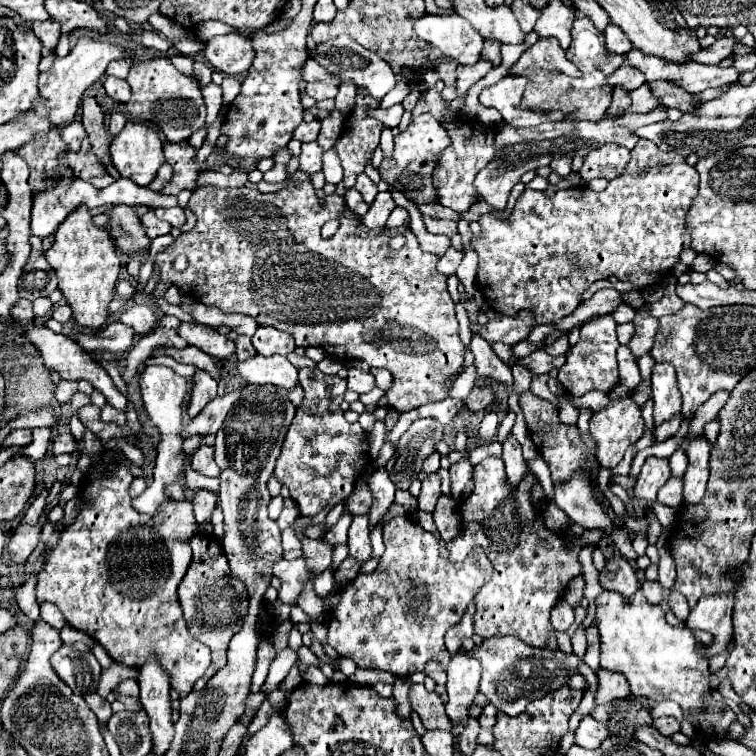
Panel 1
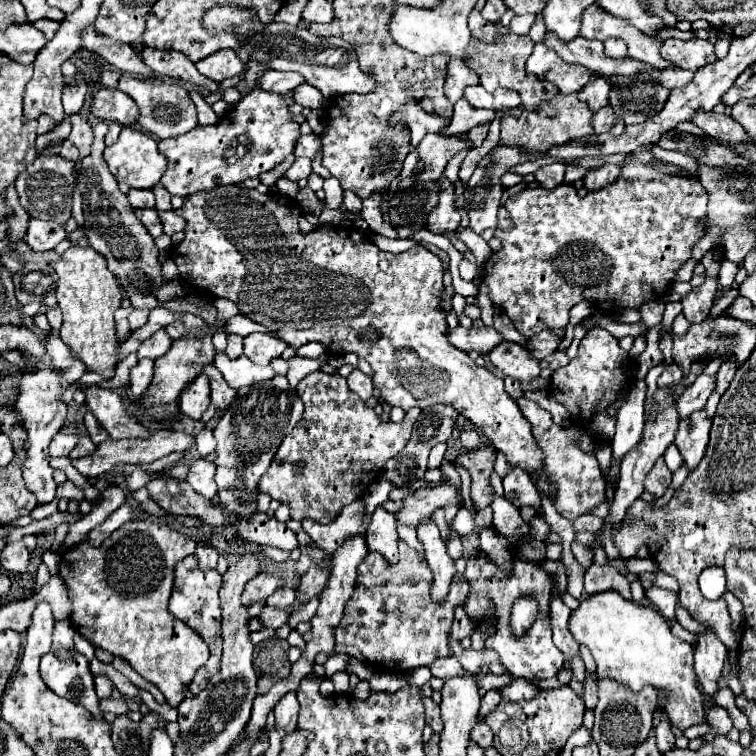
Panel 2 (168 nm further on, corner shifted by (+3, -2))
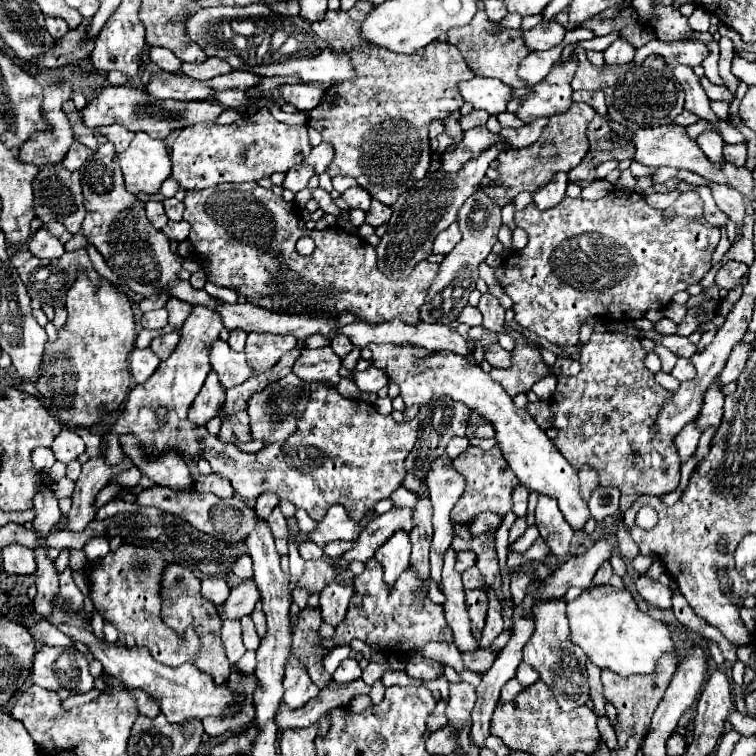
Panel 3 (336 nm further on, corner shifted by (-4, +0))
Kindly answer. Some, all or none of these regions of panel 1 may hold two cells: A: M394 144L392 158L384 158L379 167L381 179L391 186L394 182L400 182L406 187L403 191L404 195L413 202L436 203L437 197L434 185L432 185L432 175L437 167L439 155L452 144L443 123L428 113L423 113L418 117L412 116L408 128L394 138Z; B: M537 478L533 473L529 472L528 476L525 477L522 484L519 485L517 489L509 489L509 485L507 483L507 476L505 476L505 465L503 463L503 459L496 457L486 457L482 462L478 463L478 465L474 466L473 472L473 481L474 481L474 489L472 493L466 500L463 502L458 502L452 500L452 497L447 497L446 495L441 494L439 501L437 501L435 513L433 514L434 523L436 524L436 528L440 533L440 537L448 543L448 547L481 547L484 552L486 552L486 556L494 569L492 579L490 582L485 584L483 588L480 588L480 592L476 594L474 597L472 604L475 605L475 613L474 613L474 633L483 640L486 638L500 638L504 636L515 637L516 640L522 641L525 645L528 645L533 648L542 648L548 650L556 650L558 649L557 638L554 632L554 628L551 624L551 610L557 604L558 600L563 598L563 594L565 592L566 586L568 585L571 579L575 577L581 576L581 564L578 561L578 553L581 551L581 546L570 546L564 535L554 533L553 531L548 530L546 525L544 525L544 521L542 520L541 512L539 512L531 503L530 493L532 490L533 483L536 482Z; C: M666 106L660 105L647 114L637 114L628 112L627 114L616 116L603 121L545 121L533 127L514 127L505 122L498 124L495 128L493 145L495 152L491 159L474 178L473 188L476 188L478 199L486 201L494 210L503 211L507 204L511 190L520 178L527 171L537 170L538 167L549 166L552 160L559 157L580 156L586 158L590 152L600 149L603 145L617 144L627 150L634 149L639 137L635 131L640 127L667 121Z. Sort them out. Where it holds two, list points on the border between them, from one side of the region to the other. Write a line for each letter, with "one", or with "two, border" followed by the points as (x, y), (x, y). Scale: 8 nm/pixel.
A: one
B: two, border (461, 502), (459, 506), (460, 530), (449, 541)
C: one

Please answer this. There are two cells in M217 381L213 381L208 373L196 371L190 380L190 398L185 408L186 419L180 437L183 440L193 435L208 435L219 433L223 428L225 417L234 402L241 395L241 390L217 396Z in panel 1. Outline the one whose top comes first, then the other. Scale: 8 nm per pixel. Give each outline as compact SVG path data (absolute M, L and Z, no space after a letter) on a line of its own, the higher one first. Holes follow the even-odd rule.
M196 371L190 380L190 398L185 408L186 417L197 417L198 414L217 397L217 381L208 373Z
M241 390L224 394L222 397L215 397L211 403L208 403L197 417L184 419L180 437L183 440L193 435L201 435L202 438L208 435L219 433L223 428L225 417L228 416L229 409L232 409L234 402L241 395Z

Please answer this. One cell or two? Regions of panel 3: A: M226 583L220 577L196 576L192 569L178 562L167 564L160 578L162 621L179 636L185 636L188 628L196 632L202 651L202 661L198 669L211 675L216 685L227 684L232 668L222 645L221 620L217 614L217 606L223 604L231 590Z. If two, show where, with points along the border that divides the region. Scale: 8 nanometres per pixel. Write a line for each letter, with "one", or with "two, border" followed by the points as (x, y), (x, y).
A: two, border (198, 576), (200, 582), (199, 592), (217, 605)

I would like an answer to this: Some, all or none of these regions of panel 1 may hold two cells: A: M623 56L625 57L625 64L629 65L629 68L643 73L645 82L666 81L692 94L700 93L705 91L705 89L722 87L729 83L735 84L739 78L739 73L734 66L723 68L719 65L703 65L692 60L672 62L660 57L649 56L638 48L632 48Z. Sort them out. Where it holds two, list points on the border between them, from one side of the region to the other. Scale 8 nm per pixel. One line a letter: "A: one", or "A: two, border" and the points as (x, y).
A: one

